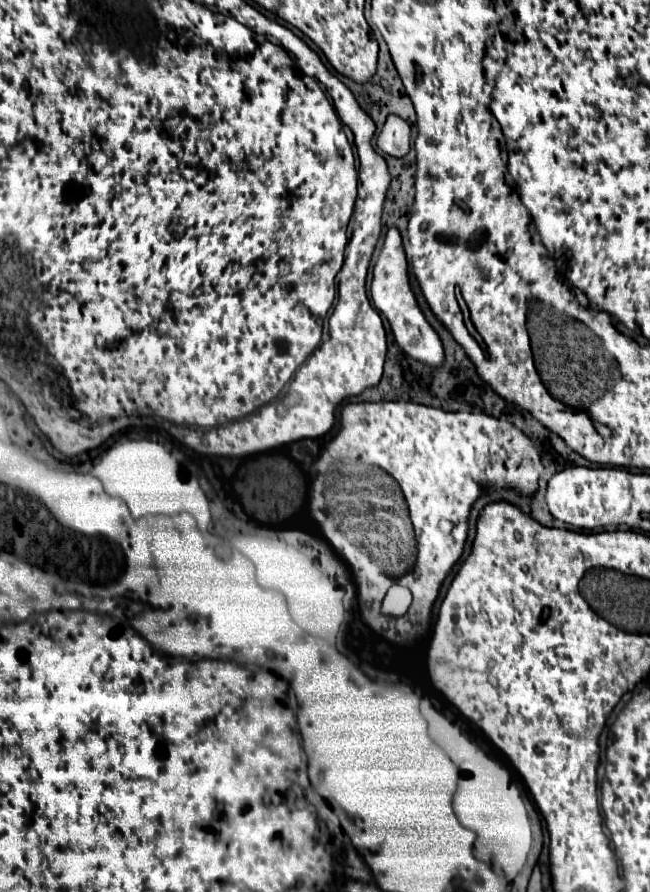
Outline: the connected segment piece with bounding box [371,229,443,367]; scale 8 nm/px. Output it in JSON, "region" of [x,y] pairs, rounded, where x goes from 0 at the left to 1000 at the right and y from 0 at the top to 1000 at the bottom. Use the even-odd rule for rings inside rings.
{"region":[[[598,257],[595,263],[592,263],[586,286],[583,286],[583,290],[577,295],[577,302],[574,302],[571,335],[574,335],[574,342],[580,344],[580,349],[586,349],[595,355],[611,387],[629,400],[635,400],[642,405],[651,405],[657,409],[666,409],[666,411],[675,411],[682,407],[678,380],[666,371],[666,367],[657,362],[657,358],[651,355],[651,351],[648,351],[648,346],[638,337],[638,331],[632,326],[626,290],[623,290],[623,281],[620,281],[620,275],[617,275],[617,263],[614,263],[611,257]]]}

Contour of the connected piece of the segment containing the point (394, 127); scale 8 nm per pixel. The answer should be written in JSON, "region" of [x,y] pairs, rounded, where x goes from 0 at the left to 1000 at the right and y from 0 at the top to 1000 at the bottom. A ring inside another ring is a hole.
{"region":[[[598,129],[580,156],[580,165],[605,176],[620,176],[632,167],[632,142],[611,129]]]}

